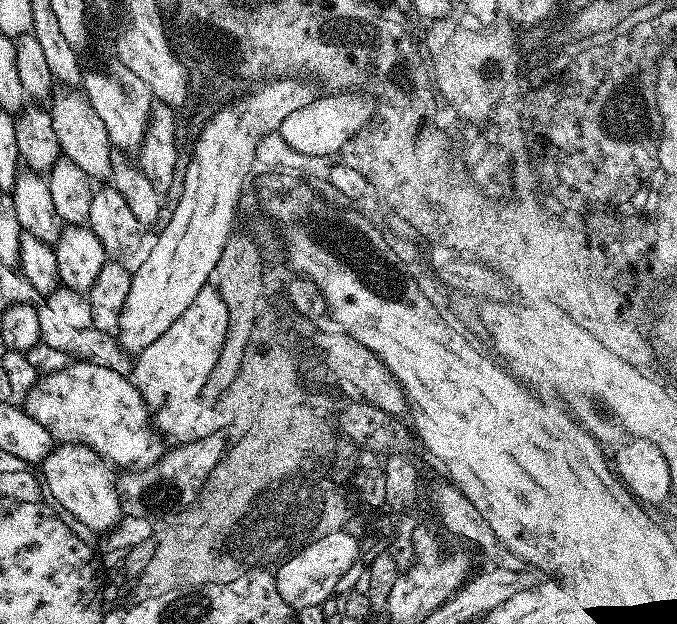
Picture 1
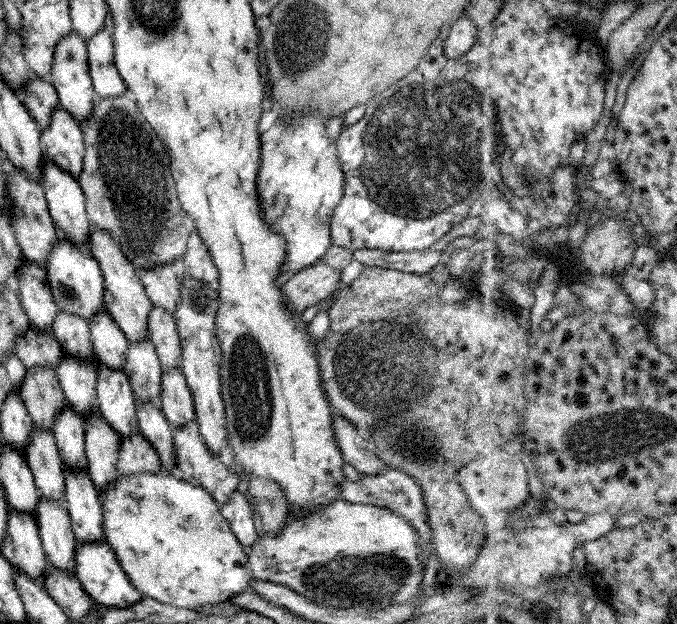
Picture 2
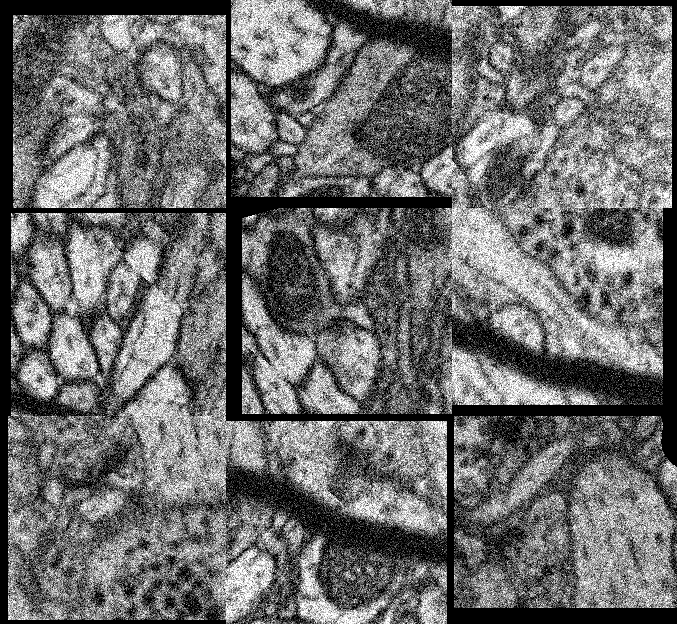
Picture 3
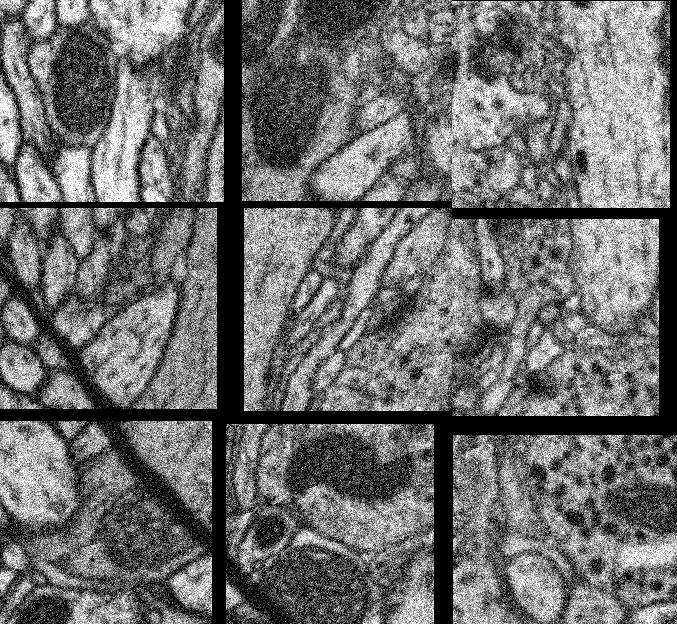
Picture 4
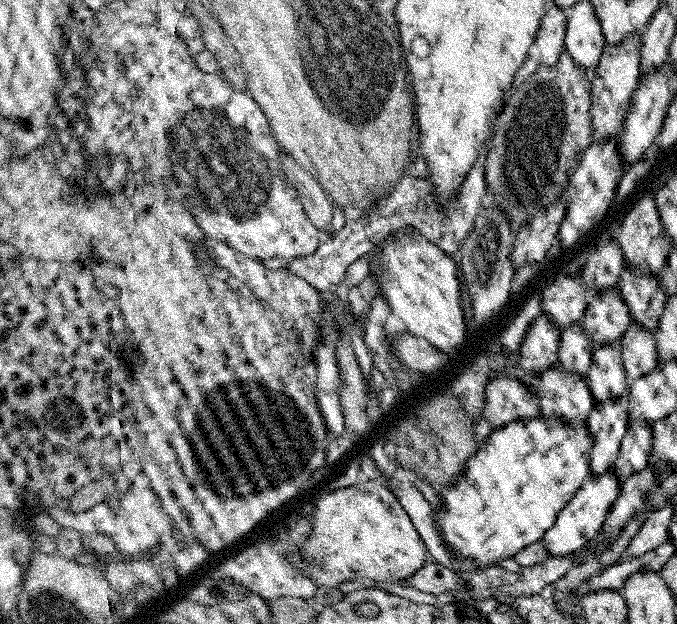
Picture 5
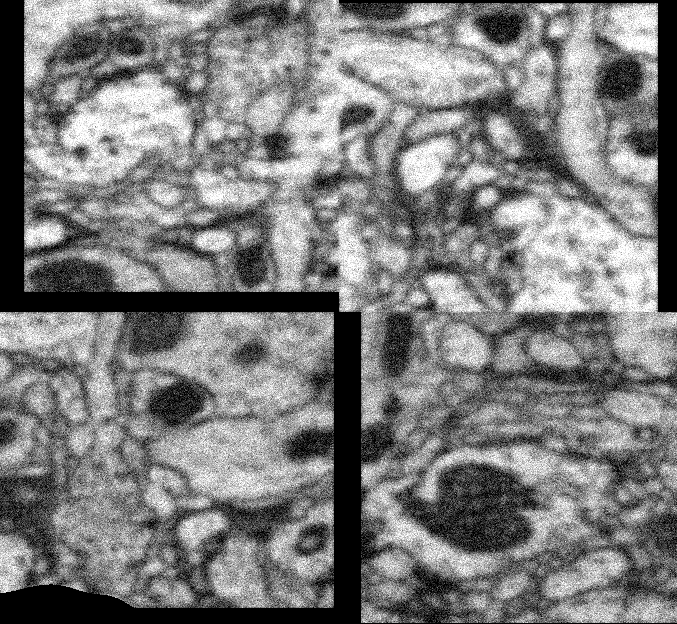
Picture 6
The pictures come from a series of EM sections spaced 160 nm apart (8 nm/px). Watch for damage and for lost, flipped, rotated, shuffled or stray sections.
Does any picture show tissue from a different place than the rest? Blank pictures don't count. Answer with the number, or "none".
6

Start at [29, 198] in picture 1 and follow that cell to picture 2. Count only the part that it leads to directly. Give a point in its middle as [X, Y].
[41, 393]

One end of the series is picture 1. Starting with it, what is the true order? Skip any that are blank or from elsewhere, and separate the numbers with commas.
1, 3, 4, 5, 2

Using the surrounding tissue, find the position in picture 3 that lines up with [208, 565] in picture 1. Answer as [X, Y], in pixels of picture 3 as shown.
[353, 158]

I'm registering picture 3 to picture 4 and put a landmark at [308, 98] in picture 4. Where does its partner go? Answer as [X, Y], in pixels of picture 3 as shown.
[48, 93]

